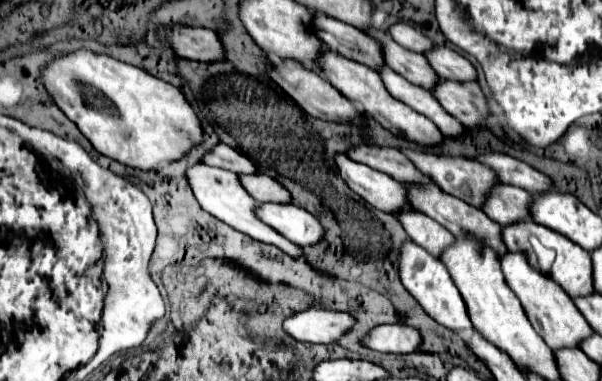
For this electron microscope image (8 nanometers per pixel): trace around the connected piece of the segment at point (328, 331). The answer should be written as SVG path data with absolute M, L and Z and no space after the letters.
M311 307L285 319L283 329L297 341L331 345L337 343L347 331L351 331L355 321L357 319L353 319L353 315L347 313Z

